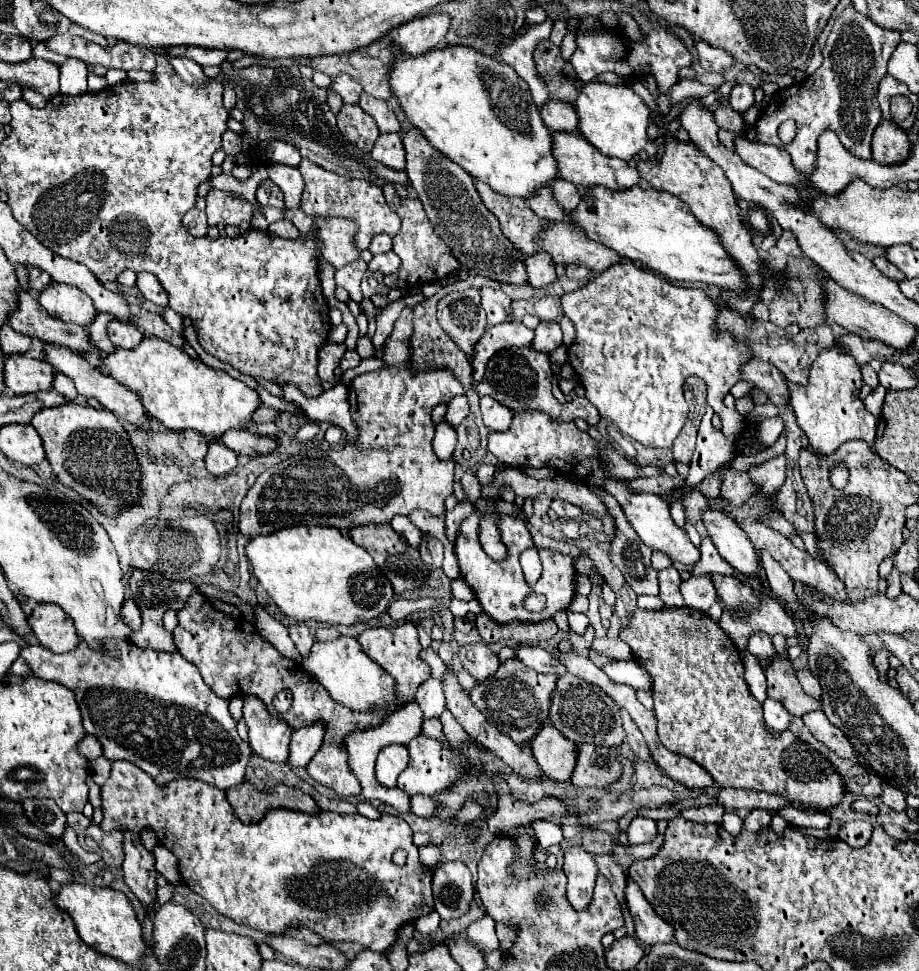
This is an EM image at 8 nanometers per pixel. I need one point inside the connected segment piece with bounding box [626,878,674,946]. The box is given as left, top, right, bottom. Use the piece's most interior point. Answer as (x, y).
(651, 929)

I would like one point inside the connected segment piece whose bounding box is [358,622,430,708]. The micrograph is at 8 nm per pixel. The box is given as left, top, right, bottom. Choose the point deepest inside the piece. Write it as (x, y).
(397, 650)

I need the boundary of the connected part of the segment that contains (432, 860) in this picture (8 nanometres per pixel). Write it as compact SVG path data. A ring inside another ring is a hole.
M422 846L420 848L420 860L426 866L440 866L440 856L442 856L442 852L436 846Z

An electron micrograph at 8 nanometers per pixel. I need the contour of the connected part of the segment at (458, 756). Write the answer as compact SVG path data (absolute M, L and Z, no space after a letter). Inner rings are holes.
M418 734L410 744L410 764L408 768L398 776L398 786L406 790L410 796L414 794L424 794L424 796L434 796L442 790L452 788L458 780L464 778L466 772L470 772L470 764L464 752L458 748L452 748L450 744L444 744L440 740L426 738L424 734Z

